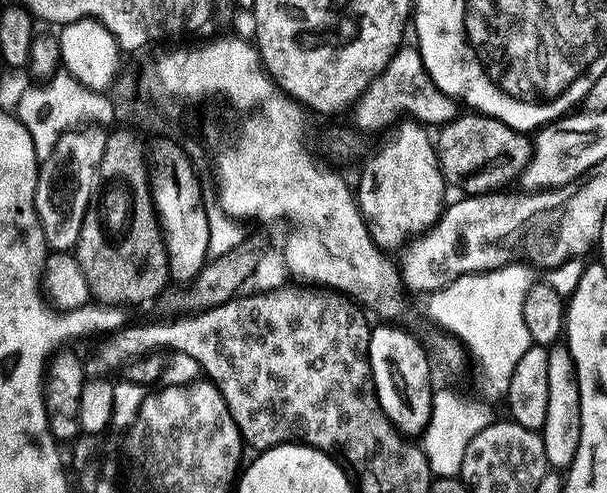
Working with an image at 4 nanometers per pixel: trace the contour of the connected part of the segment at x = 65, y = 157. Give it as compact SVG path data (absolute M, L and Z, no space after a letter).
M81 126L67 132L54 146L54 154L40 165L38 186L36 187L36 213L40 218L42 232L52 252L72 252L82 234L82 222L86 218L92 198L96 195L96 185L100 183L102 153L106 151L108 132L100 126Z

